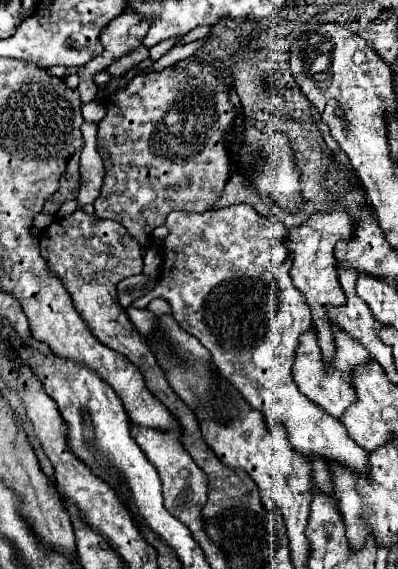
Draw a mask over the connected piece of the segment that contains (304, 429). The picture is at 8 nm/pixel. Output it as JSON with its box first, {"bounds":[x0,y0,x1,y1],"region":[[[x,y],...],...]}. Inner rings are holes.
{"bounds":[131,205,369,477],"region":[[[231,205],[203,213],[173,211],[167,215],[165,227],[169,229],[169,235],[163,239],[163,267],[167,269],[163,270],[153,291],[135,300],[131,306],[146,308],[155,295],[167,299],[177,323],[211,351],[219,375],[225,377],[253,409],[261,411],[269,425],[281,423],[287,429],[287,439],[297,453],[301,453],[307,461],[313,461],[315,457],[335,461],[343,469],[355,471],[359,477],[369,477],[367,453],[353,443],[341,421],[327,417],[317,405],[299,393],[297,385],[293,383],[291,367],[299,349],[299,337],[311,331],[313,323],[309,307],[305,305],[303,295],[293,287],[289,275],[291,257],[289,249],[285,247],[287,229],[281,225],[281,221],[275,215],[261,217],[249,205]],[[235,359],[243,363],[243,369],[233,365]]]}

